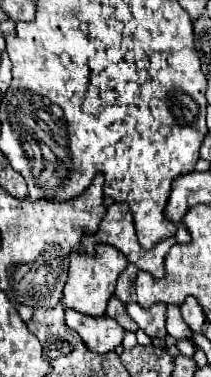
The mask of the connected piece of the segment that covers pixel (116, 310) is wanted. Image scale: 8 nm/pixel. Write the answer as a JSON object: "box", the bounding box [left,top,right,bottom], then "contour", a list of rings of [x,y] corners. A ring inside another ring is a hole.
{"box":[106,295,138,331],"contour":[[[116,295],[110,297],[106,315],[110,315],[112,319],[116,319],[124,329],[130,329],[130,331],[136,331],[136,329],[138,329],[138,325],[130,319],[130,315],[126,315],[126,307],[124,307],[124,303],[122,303]]]}

